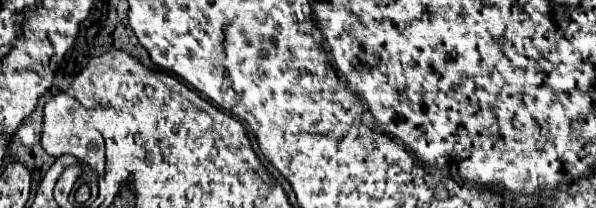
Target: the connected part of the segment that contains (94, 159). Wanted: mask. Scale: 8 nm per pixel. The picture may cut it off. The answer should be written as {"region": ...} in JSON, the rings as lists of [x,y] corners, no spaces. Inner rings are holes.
{"region":[[[60,93],[54,99],[50,99],[44,105],[44,127],[42,127],[42,147],[52,153],[54,157],[60,155],[74,155],[78,161],[86,163],[98,177],[104,177],[104,139],[96,129],[90,129],[86,125],[88,115],[80,107],[80,103],[66,95]]]}

